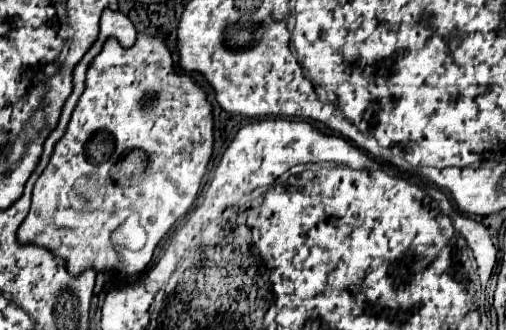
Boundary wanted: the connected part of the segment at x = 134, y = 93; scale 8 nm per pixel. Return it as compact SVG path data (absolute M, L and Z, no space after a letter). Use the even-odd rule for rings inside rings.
M138 33L136 45L132 45L132 49L124 49L118 41L112 41L112 37L108 37L108 41L102 45L102 51L92 59L86 71L86 87L72 111L66 133L56 143L50 163L34 185L32 207L28 217L18 227L18 241L46 247L52 255L60 257L66 263L70 275L80 275L88 269L116 271L122 275L140 273L150 263L154 249L166 235L166 231L194 205L202 185L202 177L212 157L212 135L214 115L208 93L194 81L192 75L180 73L174 67L172 53L162 33ZM130 145L136 145L132 149L142 149L146 157L140 157L136 153L138 169L130 171L130 175L124 173L124 179L128 179L130 183L118 183L110 177L110 173L116 161L132 151ZM134 211L138 211L140 223L148 235L148 241L140 251L130 251L110 241L112 231L124 223L128 213Z

